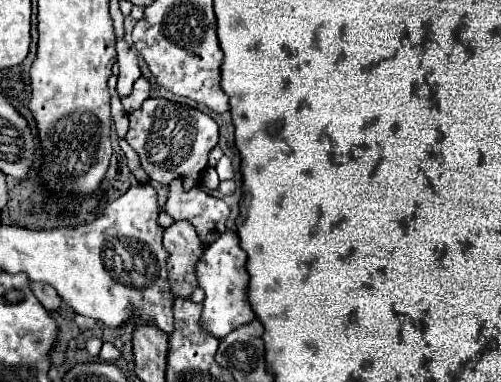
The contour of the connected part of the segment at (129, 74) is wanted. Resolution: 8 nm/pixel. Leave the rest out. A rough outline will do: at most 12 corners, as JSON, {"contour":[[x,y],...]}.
{"contour":[[125,39],[117,41],[119,99],[131,93],[141,77],[137,57]]}

